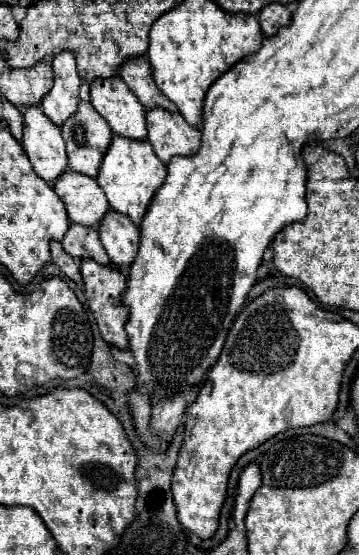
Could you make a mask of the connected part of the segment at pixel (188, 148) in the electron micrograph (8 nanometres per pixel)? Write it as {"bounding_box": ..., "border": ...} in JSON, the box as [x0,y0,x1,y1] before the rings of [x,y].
{"bounding_box":[146,108,200,164],"border":[[[152,108],[146,112],[148,142],[154,146],[156,156],[168,164],[172,156],[190,156],[200,148],[200,130],[190,126],[178,112],[164,112]]]}

